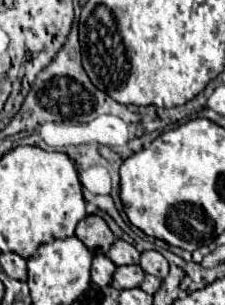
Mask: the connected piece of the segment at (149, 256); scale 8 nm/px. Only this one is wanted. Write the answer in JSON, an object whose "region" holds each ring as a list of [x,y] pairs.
{"region":[[[156,250],[142,252],[140,267],[146,274],[158,276],[158,278],[166,278],[166,276],[168,276],[168,262],[166,262],[166,258],[164,258],[160,252],[156,252]]]}

